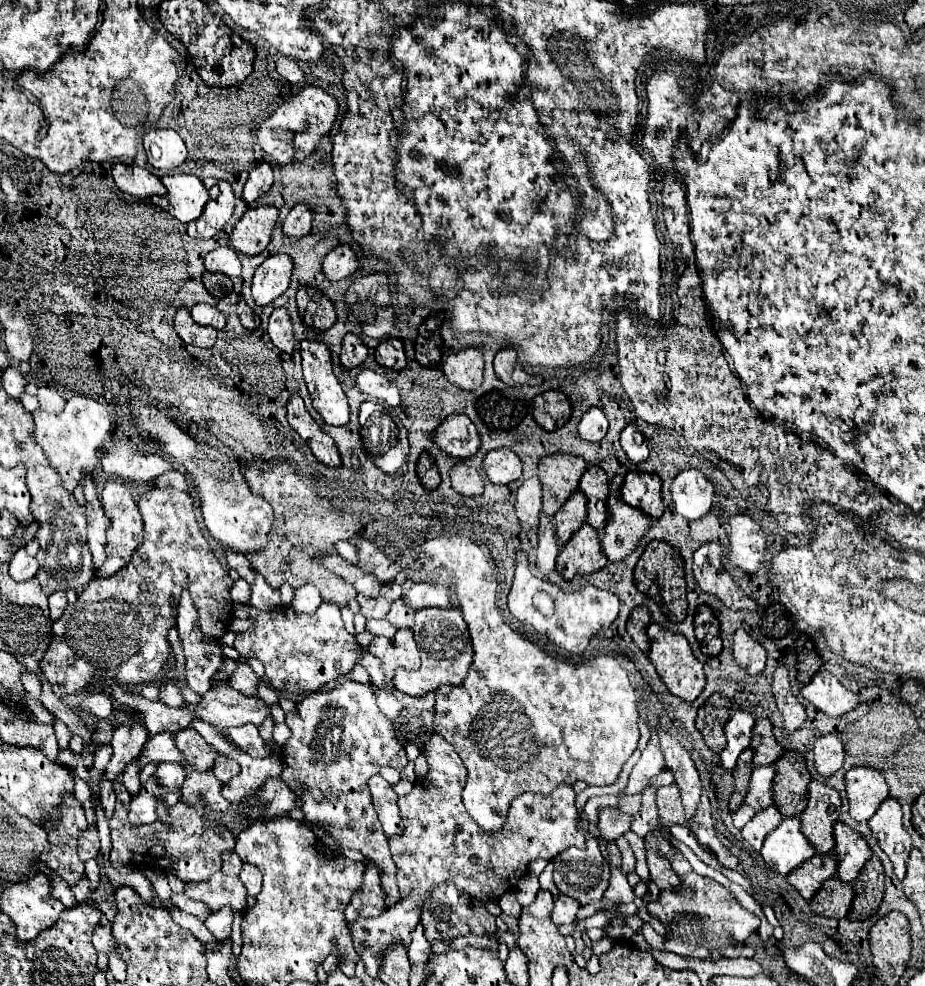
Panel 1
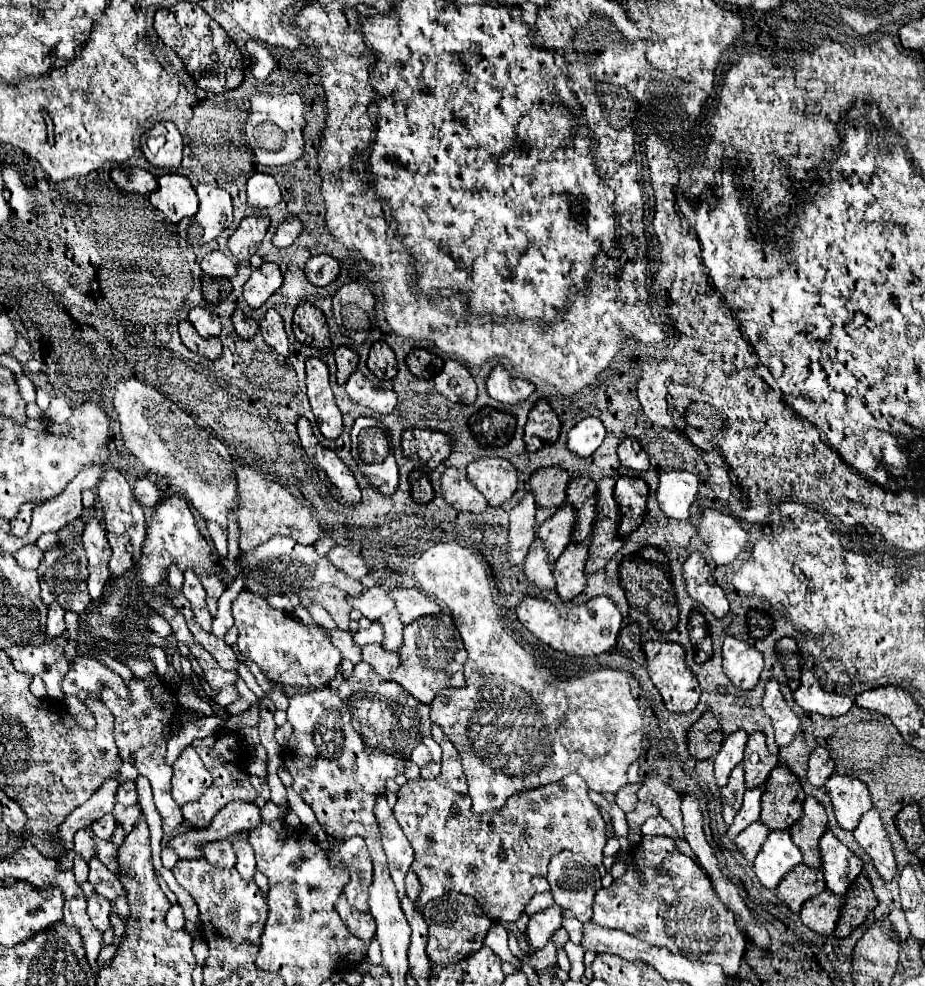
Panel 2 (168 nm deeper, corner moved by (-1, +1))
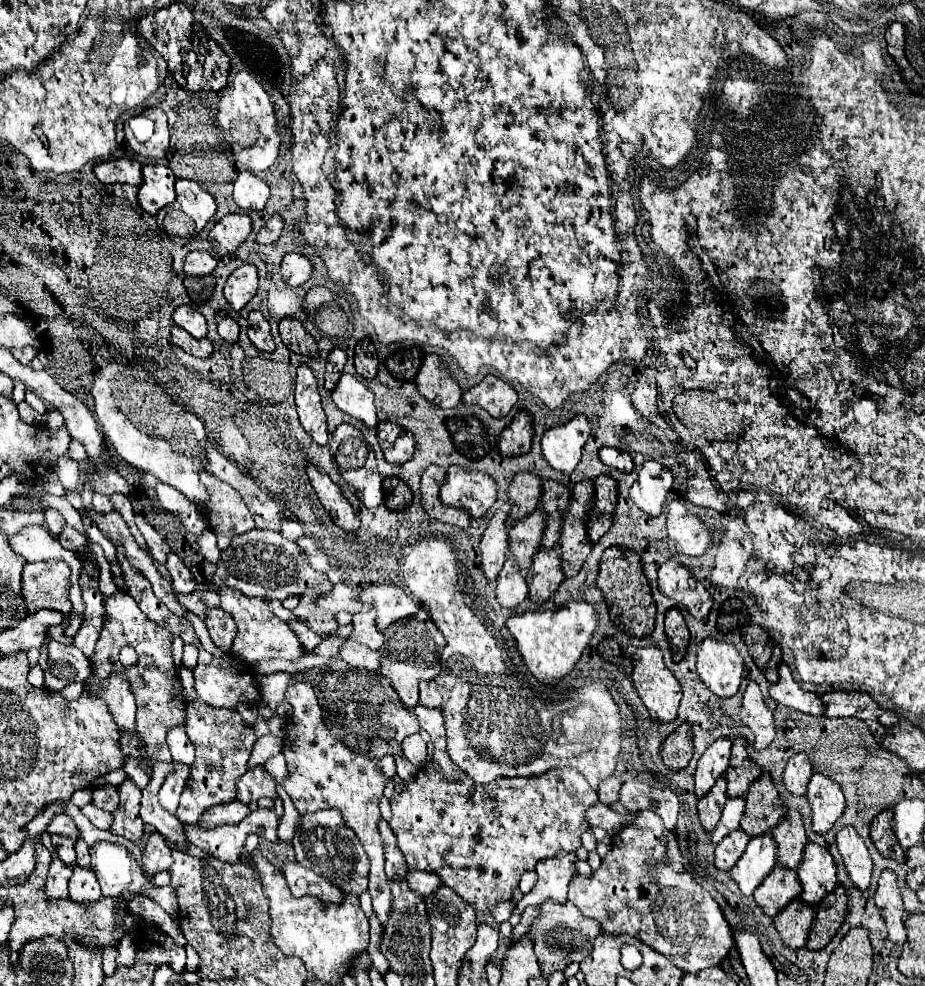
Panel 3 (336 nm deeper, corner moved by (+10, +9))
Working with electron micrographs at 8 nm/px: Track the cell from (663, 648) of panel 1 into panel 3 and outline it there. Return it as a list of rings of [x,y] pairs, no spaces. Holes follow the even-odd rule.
[[[627,648],[627,656],[633,660],[633,686],[643,702],[643,706],[649,710],[651,720],[667,724],[673,722],[677,718],[677,708],[679,708],[679,700],[681,700],[681,686],[677,682],[675,676],[671,676],[671,672],[665,668],[663,664],[663,654],[659,648]]]

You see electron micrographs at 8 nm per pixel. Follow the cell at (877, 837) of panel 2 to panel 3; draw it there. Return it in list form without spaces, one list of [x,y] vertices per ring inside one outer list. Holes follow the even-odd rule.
[[[845,826],[837,834],[835,844],[839,848],[839,854],[843,856],[843,864],[849,872],[853,886],[859,890],[867,890],[871,872],[873,872],[873,862],[871,862],[871,856],[867,852],[863,840],[857,836],[853,826]]]

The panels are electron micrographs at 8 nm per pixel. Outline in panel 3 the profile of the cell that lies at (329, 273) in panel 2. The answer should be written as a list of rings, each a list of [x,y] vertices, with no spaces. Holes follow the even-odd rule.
[[[285,254],[283,256],[281,276],[291,288],[301,286],[303,282],[307,282],[311,272],[313,272],[313,266],[305,256],[301,256],[301,254]]]

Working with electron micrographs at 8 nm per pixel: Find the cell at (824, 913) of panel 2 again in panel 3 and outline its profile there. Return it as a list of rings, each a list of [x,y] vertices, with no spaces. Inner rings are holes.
[[[793,900],[787,904],[785,910],[781,910],[773,918],[773,926],[781,934],[781,940],[787,948],[799,950],[807,942],[807,932],[813,926],[813,916],[815,916],[813,908],[801,904],[799,900]]]

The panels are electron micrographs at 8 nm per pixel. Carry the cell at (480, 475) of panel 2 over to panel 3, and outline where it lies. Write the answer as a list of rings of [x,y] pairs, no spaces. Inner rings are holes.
[[[449,466],[439,498],[445,506],[467,510],[471,518],[481,518],[495,502],[497,484],[485,472],[469,472],[465,468]]]

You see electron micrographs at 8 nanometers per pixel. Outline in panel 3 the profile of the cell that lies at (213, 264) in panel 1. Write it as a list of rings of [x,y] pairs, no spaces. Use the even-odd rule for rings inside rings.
[[[189,252],[187,258],[185,258],[185,274],[189,276],[207,276],[215,270],[217,266],[217,260],[213,256],[209,256],[207,252]]]

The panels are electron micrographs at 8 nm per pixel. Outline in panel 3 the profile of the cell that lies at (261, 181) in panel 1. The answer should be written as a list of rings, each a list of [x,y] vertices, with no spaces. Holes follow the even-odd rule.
[[[241,172],[233,184],[233,200],[241,210],[263,210],[269,200],[269,186],[251,172]]]

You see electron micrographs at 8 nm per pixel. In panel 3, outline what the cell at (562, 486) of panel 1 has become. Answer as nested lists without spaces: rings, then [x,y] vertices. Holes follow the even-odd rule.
[[[521,472],[521,476],[515,476],[513,484],[509,484],[507,494],[511,502],[507,524],[513,526],[537,508],[537,500],[541,500],[541,480],[529,476],[529,472]]]

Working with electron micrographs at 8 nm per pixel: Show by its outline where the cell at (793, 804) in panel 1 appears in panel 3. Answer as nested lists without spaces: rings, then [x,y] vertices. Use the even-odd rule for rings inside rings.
[[[765,772],[759,780],[751,782],[749,792],[745,794],[745,812],[741,818],[741,828],[749,836],[767,834],[777,822],[785,816],[787,808],[781,804],[779,794],[771,776]]]

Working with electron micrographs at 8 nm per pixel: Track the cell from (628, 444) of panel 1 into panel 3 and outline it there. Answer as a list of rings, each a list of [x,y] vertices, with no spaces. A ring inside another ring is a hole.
[[[601,448],[599,450],[599,460],[611,468],[617,468],[621,472],[631,472],[633,470],[633,460],[627,452],[619,452],[615,448]]]

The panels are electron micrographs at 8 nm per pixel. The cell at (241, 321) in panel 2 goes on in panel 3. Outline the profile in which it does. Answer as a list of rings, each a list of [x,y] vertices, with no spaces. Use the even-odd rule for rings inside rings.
[[[217,314],[215,322],[217,322],[217,332],[225,342],[231,342],[231,344],[237,342],[237,338],[239,338],[237,320],[233,320],[231,316],[225,316],[225,314]]]

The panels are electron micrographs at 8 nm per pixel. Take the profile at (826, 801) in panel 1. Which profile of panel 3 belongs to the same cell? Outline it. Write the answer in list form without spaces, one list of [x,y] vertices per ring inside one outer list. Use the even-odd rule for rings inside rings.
[[[789,810],[785,818],[771,830],[771,834],[777,844],[777,864],[789,870],[797,870],[803,858],[803,848],[807,844],[801,814],[797,810]]]

